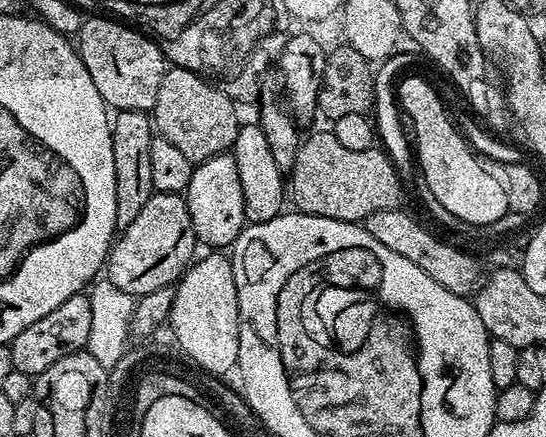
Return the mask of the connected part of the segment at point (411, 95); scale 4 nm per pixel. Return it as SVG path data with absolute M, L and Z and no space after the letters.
M403 77L397 83L397 104L408 119L416 143L416 166L420 178L422 174L430 189L430 198L442 204L459 223L490 228L496 220L507 214L508 196L504 196L504 188L500 188L500 184L496 184L496 180L484 172L479 155L472 149L463 131L457 130L453 120L446 115L446 106L434 91L433 84L422 78L408 77Z

